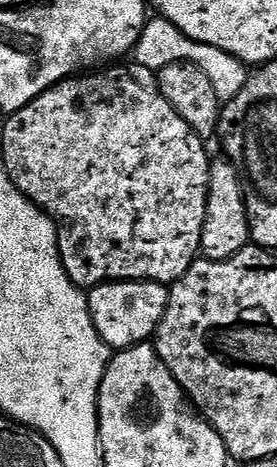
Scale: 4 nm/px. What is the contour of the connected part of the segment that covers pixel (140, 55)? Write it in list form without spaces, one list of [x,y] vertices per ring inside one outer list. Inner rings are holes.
[[[162,16],[148,19],[133,51],[133,60],[136,65],[156,72],[175,62],[195,63],[209,76],[209,80],[212,80],[213,90],[217,93],[219,100],[225,104],[236,98],[237,93],[241,92],[241,88],[247,83],[249,77],[248,65],[240,61],[235,54],[227,53],[223,49],[215,48],[212,45],[193,41],[192,38],[185,36],[167,18]]]

